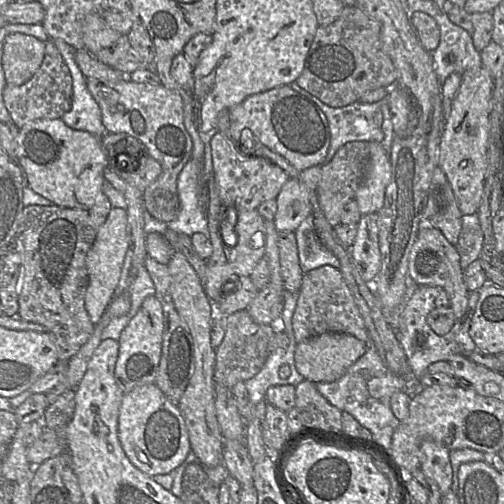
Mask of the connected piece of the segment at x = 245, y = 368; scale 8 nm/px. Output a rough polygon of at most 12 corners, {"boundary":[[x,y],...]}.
{"boundary":[[247,310],[225,316],[215,384],[230,390],[258,374],[276,325]]}

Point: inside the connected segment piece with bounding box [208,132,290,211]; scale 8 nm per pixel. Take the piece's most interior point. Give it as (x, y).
(243, 181)

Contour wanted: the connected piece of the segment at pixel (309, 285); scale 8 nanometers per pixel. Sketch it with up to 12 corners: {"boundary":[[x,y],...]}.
{"boundary":[[341,270],[304,274],[291,318],[297,344],[344,332],[372,344]]}

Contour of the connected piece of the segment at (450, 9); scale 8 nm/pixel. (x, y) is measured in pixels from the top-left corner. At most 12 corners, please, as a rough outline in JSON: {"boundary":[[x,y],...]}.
{"boundary":[[445,1],[442,10],[481,51],[492,42],[491,12],[469,13]]}

